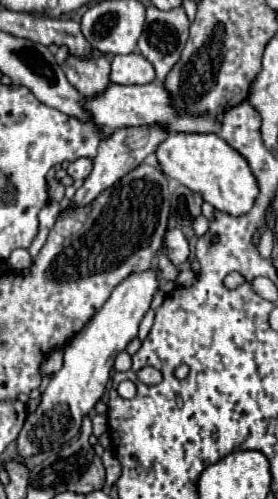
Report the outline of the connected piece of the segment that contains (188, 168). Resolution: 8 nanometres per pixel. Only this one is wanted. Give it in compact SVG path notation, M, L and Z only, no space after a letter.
M169 133L155 155L165 175L199 193L219 211L243 215L253 207L255 195L259 195L259 187L247 161L215 133Z

